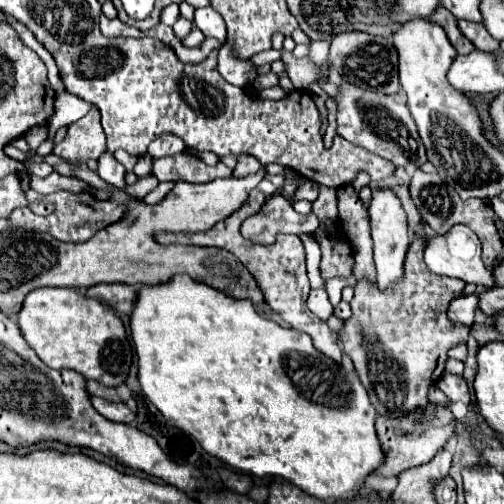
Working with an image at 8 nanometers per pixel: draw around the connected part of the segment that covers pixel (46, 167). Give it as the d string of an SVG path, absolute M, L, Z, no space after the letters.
M24 160L23 164L26 169L32 170L32 175L36 175L38 177L47 177L54 170L53 167L47 163L34 163L29 160Z

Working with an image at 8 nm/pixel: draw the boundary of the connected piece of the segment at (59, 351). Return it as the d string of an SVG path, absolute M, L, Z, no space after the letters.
M68 287L34 289L18 313L18 327L26 343L52 369L72 369L108 387L116 387L128 377L132 347L124 323L98 299L80 295Z

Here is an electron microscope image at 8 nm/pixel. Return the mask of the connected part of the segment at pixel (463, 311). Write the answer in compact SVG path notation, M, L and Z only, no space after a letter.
M480 287L480 291L474 291L470 295L464 295L464 297L458 297L456 301L452 301L452 305L448 305L450 321L472 325L474 323L474 313L476 313L476 307L478 307L478 297L480 297L482 291L488 291L488 289Z

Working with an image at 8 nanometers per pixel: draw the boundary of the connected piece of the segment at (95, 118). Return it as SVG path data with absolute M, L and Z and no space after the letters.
M94 107L88 117L72 123L64 141L56 145L56 155L86 163L88 159L98 159L106 151L106 135L100 125L100 113Z

